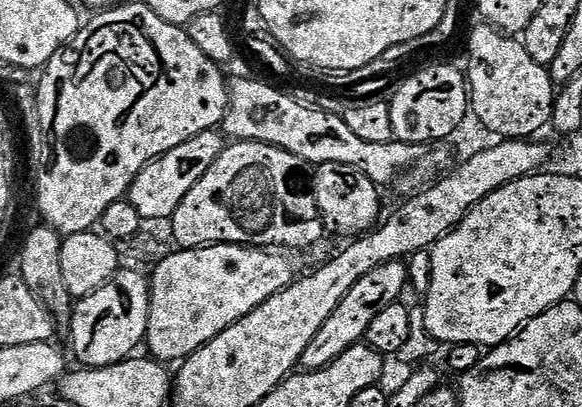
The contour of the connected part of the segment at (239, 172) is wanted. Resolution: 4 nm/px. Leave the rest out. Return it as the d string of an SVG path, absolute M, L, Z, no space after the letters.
M237 141L229 144L220 153L220 158L212 164L210 171L206 171L206 175L202 175L202 179L198 179L198 183L194 183L194 187L190 187L190 191L186 191L186 199L182 199L182 203L178 203L174 215L170 218L172 237L177 241L177 246L180 249L199 249L205 245L222 244L246 245L249 247L279 247L284 251L292 251L288 249L308 249L311 245L318 244L323 239L324 232L326 232L326 226L320 216L316 200L310 188L309 173L310 169L305 161L298 159L298 155L290 155L290 151L286 151L285 149L279 149L261 141Z

